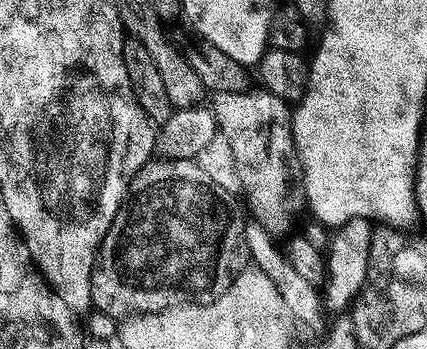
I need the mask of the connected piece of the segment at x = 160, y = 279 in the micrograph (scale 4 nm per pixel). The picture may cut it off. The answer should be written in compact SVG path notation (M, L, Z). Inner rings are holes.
M163 158L149 160L143 170L132 177L132 187L124 202L124 207L114 218L106 238L100 243L96 269L92 271L92 308L97 312L111 314L116 312L115 308L121 308L124 314L139 314L161 312L164 308L171 308L185 302L209 304L211 300L219 298L235 282L238 274L250 264L247 242L244 237L246 212L244 216L243 210L236 205L236 199L237 197L233 193L222 190L222 186L218 186L214 182L214 178L209 178L206 170L202 170L196 160L166 160Z

